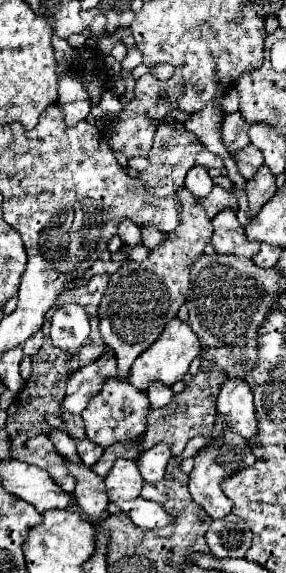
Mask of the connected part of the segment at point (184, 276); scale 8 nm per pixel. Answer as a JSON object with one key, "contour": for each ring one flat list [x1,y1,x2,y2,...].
{"contour":[[175,191,179,207,179,225,167,233,165,241,155,247,141,263,123,261,119,271,111,275,105,297,99,305,99,329,107,347,115,349,119,375,125,379,133,361,161,335,165,325,177,317,179,307,185,303,189,289,189,271,203,255,205,245,211,241,211,219,205,207,187,191]]}

